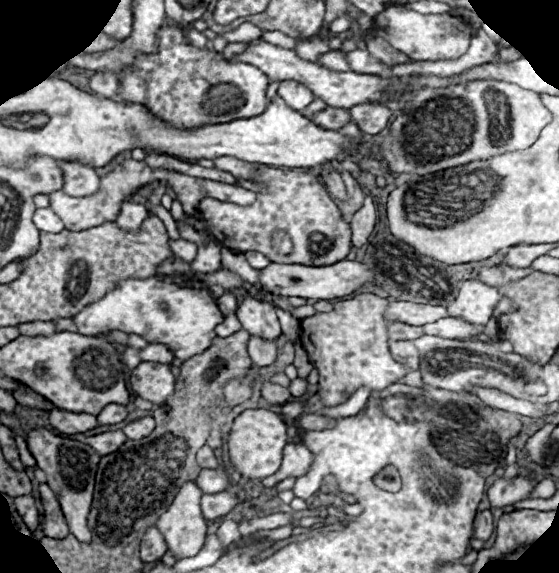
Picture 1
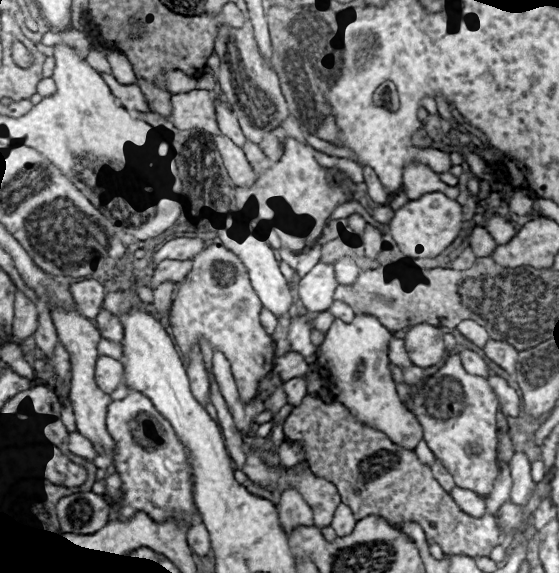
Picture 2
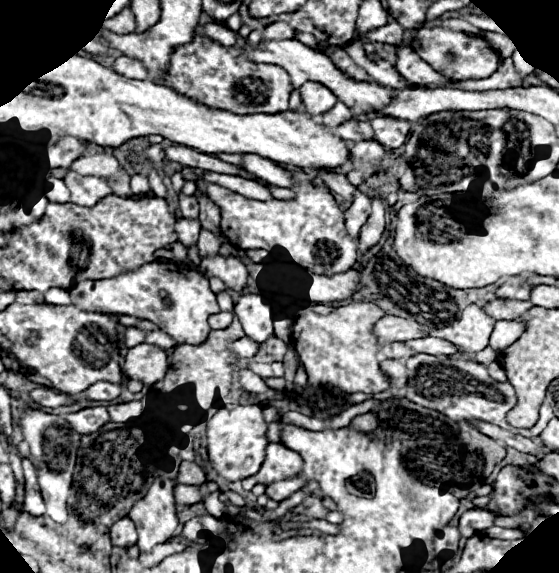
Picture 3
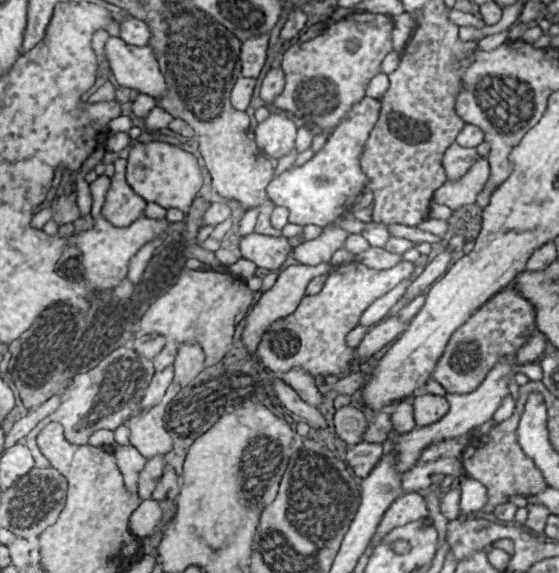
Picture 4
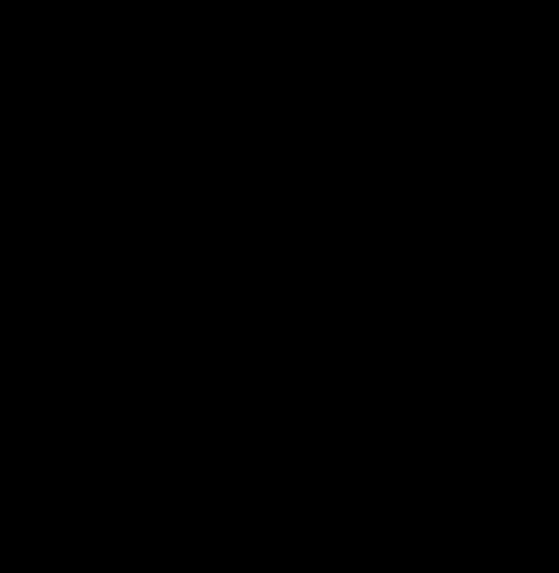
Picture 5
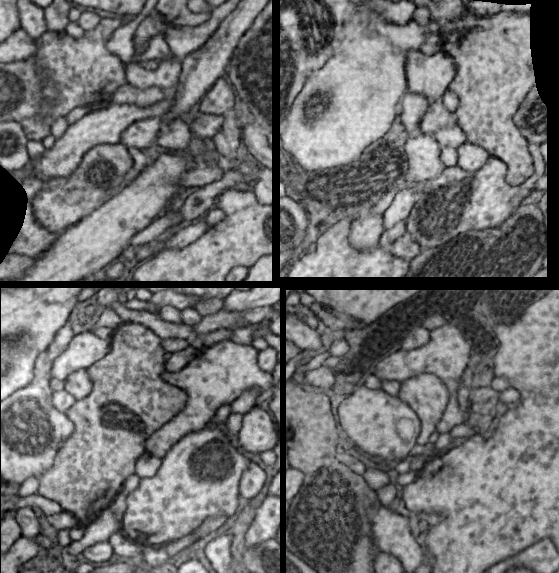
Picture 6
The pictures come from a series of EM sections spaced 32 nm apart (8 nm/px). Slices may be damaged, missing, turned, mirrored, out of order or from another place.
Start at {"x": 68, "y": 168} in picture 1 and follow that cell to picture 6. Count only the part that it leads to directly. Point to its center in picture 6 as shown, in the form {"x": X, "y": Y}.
{"x": 86, "y": 349}

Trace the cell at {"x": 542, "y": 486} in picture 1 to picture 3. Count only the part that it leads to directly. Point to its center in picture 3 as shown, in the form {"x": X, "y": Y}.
{"x": 512, "y": 522}

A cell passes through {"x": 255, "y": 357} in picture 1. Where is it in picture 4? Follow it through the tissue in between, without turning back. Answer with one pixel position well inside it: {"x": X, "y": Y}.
{"x": 245, "y": 226}

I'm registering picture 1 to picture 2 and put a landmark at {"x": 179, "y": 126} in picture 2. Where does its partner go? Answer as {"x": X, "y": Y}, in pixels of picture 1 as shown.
{"x": 469, "y": 284}

